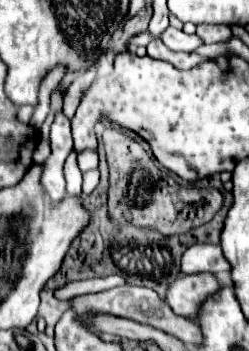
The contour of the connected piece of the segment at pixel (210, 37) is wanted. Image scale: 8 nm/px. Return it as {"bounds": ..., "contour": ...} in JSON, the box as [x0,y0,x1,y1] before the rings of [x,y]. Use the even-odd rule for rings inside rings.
{"bounds":[196,25,232,43],"contour":[[[200,25],[196,31],[206,43],[216,43],[216,41],[226,41],[232,37],[232,29],[228,25]]]}

